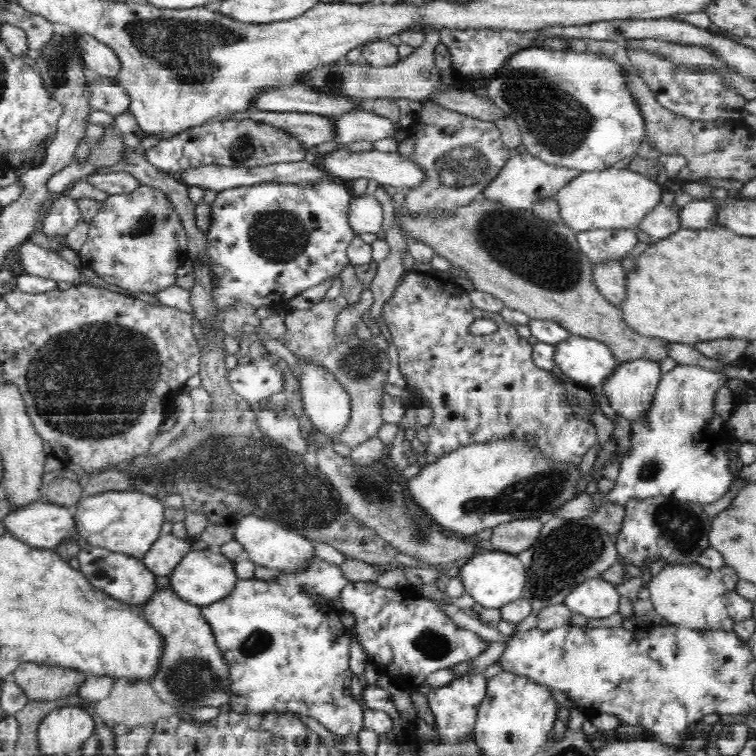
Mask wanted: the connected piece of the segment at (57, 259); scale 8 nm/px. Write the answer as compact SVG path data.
M30 239L18 244L14 251L18 251L18 261L24 273L56 282L70 282L73 286L84 285L81 267L62 259L56 251L40 247Z

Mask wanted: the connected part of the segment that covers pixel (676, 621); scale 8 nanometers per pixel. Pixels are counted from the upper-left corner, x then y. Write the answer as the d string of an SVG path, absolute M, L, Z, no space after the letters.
M697 564L686 566L666 565L659 574L651 578L648 584L649 599L658 614L658 620L670 625L677 625L679 628L684 627L686 630L733 631L736 621L728 616L726 603L724 603L724 594L728 590L724 587L716 572L716 570L706 569Z

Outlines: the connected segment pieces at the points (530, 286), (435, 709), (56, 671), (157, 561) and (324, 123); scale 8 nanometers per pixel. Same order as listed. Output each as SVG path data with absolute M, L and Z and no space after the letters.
M483 197L456 209L433 209L416 216L404 212L402 218L394 216L394 220L398 220L406 236L426 242L434 248L434 254L447 258L454 268L460 266L465 270L472 289L496 296L505 307L520 310L531 319L554 320L572 335L599 340L611 348L619 363L638 358L662 362L668 358L668 341L636 333L624 322L621 310L599 293L593 277L594 264L580 250L576 232L564 222L544 220L532 208L508 208Z
M468 673L446 686L432 688L427 694L427 702L435 718L433 728L437 731L440 742L458 742L461 736L474 730L478 709L487 691L486 682L488 679L484 675Z
M24 662L11 679L24 691L28 700L58 700L77 694L86 680L85 672L59 665Z
M164 534L143 556L144 565L156 577L169 577L179 567L184 556L191 552L191 545L188 539L181 540L174 534Z
M250 110L248 119L268 123L297 138L309 151L315 146L334 140L336 127L330 117L306 112L270 112Z

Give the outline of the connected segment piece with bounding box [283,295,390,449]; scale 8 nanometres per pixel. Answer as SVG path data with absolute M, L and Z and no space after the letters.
M339 295L332 300L324 300L308 309L285 310L284 319L286 332L284 346L293 352L299 360L308 363L320 363L324 370L332 374L336 382L342 382L352 399L350 420L346 428L338 433L333 442L342 442L350 448L356 448L366 440L376 437L378 429L384 424L382 402L384 392L382 384L386 382L386 372L390 368L390 360L386 354L380 354L370 346L372 340L360 339L360 336L348 336L348 340L340 340L338 316L348 306L344 296Z

